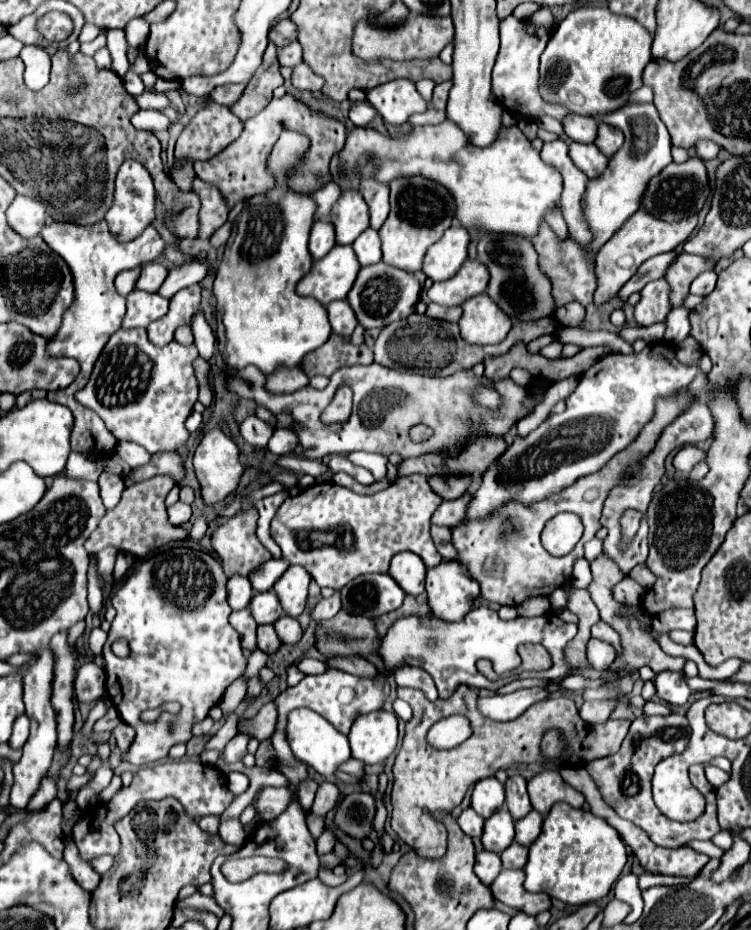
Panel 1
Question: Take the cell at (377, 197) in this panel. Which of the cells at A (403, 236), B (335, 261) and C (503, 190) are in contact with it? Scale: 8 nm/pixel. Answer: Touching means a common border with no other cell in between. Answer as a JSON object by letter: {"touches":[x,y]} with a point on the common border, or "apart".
{"A":{"touches":[389,207]},"B":"apart","C":{"touches":[378,181]}}

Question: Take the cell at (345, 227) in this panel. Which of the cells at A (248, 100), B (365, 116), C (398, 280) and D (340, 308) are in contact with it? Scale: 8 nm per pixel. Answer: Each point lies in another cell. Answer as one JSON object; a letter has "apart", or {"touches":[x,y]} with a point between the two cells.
{"A":"apart","B":"apart","C":"apart","D":"apart"}

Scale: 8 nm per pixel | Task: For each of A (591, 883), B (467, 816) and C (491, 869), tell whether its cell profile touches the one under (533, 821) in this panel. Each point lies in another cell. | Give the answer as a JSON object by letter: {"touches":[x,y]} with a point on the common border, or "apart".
{"A":{"touches":[539,832]},"B":"apart","C":"apart"}

